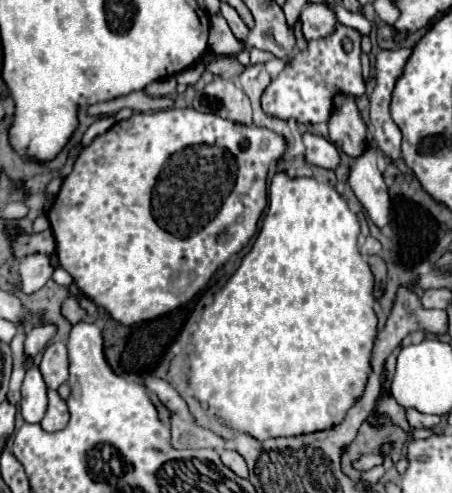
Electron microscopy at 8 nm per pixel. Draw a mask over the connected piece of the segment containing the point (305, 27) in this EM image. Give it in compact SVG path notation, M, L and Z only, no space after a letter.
M310 3L302 11L300 19L302 19L302 33L308 41L332 35L338 25L334 11L328 9L324 3Z

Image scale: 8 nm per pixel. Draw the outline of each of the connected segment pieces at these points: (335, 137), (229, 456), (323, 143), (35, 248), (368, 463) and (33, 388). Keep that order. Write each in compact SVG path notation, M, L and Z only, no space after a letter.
M334 95L332 115L328 119L328 137L332 143L340 143L340 149L350 157L364 153L368 133L360 111L350 95Z
M222 451L222 455L220 455L220 459L222 459L222 463L228 467L228 469L232 469L238 477L248 477L248 467L246 467L246 463L244 463L244 457L242 455L236 455L236 451Z
M304 133L302 141L306 145L306 163L316 165L316 167L324 167L324 169L336 169L340 163L338 157L338 149L320 135L314 133Z
M8 223L4 227L4 233L10 239L10 247L12 247L12 255L14 255L16 263L34 253L42 253L42 255L50 257L56 249L50 229L46 229L42 233L24 233L18 223Z
M362 455L360 459L358 459L358 463L356 463L356 467L360 469L360 471L368 471L368 469L372 469L372 467L376 467L376 465L382 465L382 457L380 455Z
M30 367L26 371L24 383L22 383L22 399L20 399L20 411L24 421L28 423L40 423L40 419L46 413L48 407L48 387L42 379L42 373L38 367Z

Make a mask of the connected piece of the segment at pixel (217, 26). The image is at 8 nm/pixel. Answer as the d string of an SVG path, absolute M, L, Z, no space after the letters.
M214 15L210 19L210 49L212 49L212 53L232 55L232 53L240 53L244 47L246 47L244 41L234 37L234 33L230 31L230 27L222 15Z

